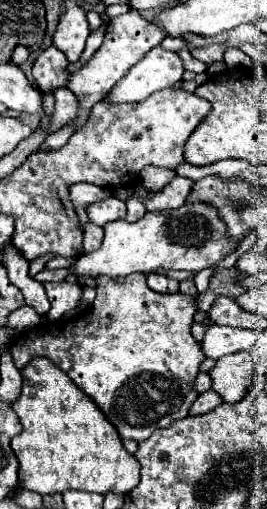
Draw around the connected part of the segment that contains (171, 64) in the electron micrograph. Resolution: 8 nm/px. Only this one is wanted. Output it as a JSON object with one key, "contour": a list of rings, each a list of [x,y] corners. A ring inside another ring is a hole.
{"contour":[[[156,46],[130,68],[126,78],[116,82],[116,86],[108,92],[108,102],[142,102],[150,94],[180,82],[182,74],[184,66],[178,54]]]}

